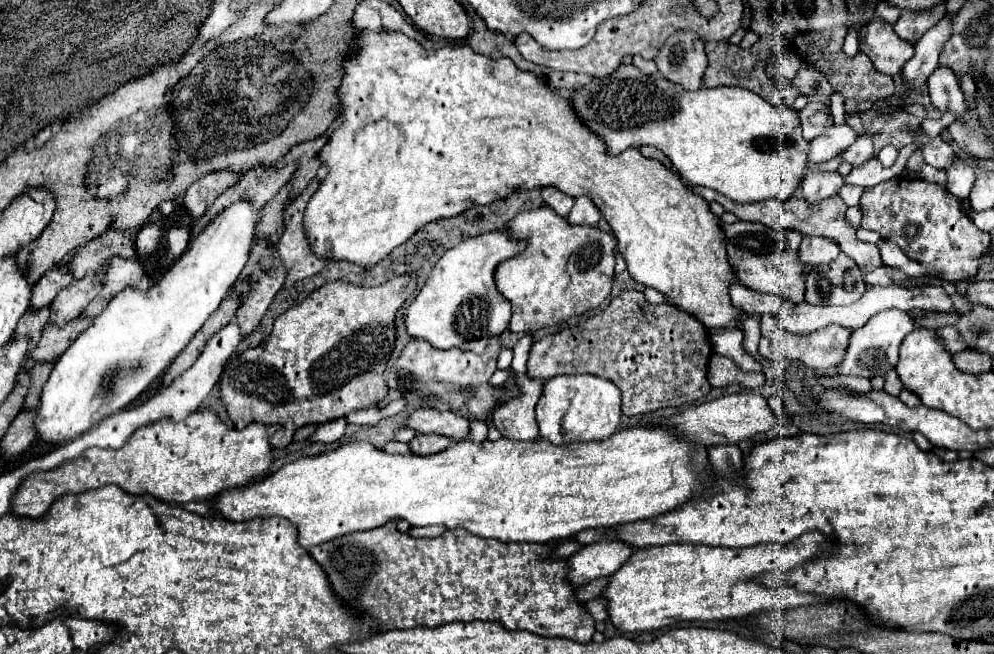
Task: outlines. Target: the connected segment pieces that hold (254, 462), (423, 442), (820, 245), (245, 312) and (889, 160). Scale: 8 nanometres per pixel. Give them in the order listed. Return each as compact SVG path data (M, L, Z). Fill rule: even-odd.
M213 408L195 410L195 412L191 412L191 416L187 416L181 422L159 420L157 424L139 428L129 438L129 442L119 450L89 448L83 454L83 458L67 462L57 470L31 474L21 484L19 492L15 494L11 510L17 512L19 516L29 516L29 518L39 516L39 514L45 514L51 508L51 504L65 494L83 494L89 490L103 488L107 484L117 484L119 488L123 488L125 492L131 492L131 494L151 494L169 504L187 504L187 502L207 500L207 498L221 494L223 490L247 486L253 478L269 474L271 464L273 464L273 446L271 446L269 438L277 430L279 430L279 426L265 426L265 424L249 424L243 430L235 430L235 428L227 426L223 420L219 420L219 416Z
M417 434L413 442L409 442L409 448L413 454L425 456L425 454L439 454L451 444L449 438L443 438L439 434Z
M803 236L801 248L799 248L799 258L807 266L819 266L819 264L829 264L841 254L839 244L823 238L823 236Z
M265 240L257 242L255 248L251 248L251 256L247 260L247 268L243 268L243 272L239 274L239 280L235 280L235 288L231 288L231 294L237 294L241 298L239 300L239 308L237 308L237 324L239 324L239 330L243 332L243 336L249 336L255 330L255 326L261 320L261 316L269 308L273 296L281 288L283 278L285 278L285 268L279 262L277 250L267 248Z
M885 146L881 152L879 152L879 162L885 166L885 168L891 168L893 164L895 164L895 160L897 160L897 148L893 148L893 146Z

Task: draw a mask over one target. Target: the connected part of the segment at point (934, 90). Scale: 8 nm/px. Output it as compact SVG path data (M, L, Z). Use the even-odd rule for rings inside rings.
M939 66L927 80L929 84L929 96L933 100L933 104L941 110L941 112L953 112L957 116L957 120L961 120L967 112L965 104L963 104L963 92L957 84L955 74L945 68Z

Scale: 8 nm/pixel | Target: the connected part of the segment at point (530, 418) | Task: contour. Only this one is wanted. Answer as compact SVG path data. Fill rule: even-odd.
M527 332L523 338L519 338L519 342L515 342L513 350L515 350L515 356L513 356L513 372L517 374L517 384L521 388L521 394L513 400L507 400L505 404L501 404L495 412L493 412L493 424L495 428L501 432L501 438L507 438L507 440L519 440L519 442L531 442L531 440L537 440L539 438L539 430L537 430L537 422L535 422L535 404L541 396L541 388L543 388L543 382L541 380L531 380L527 376L527 358L529 358L529 352L531 352L531 344L533 344L533 338L531 334Z

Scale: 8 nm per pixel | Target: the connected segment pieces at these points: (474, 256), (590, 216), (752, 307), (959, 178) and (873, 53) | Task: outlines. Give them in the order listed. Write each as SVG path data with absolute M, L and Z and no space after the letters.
M505 228L497 232L485 232L455 248L447 250L443 258L431 270L425 286L417 294L415 302L405 310L407 332L413 338L423 338L439 350L463 348L471 352L483 352L487 340L501 334L509 326L511 304L495 286L495 270L501 262L517 256L527 248L527 240L513 238Z
M589 196L575 198L575 206L567 216L567 220L571 224L589 224L589 226L597 226L599 218L601 218L601 214L599 214L597 206L589 200Z
M737 282L731 286L731 302L735 306L743 308L747 314L765 314L765 312L775 312L777 310L775 302L779 302L779 300L771 294L751 290Z
M955 154L953 162L945 168L945 172L947 172L947 190L957 198L967 200L973 184L973 170L965 166L965 162L961 162L961 158Z
M871 20L859 28L859 50L871 58L875 68L883 74L895 76L913 56L913 44L899 40L893 26L885 20Z

